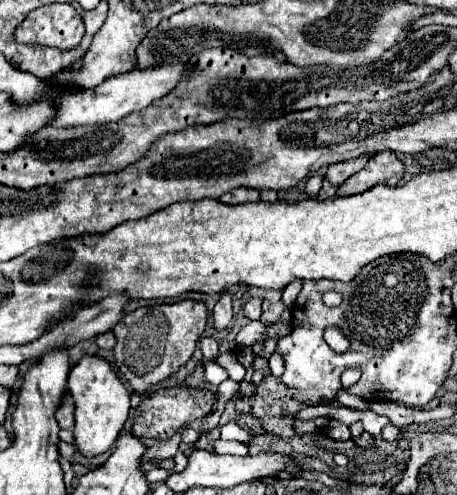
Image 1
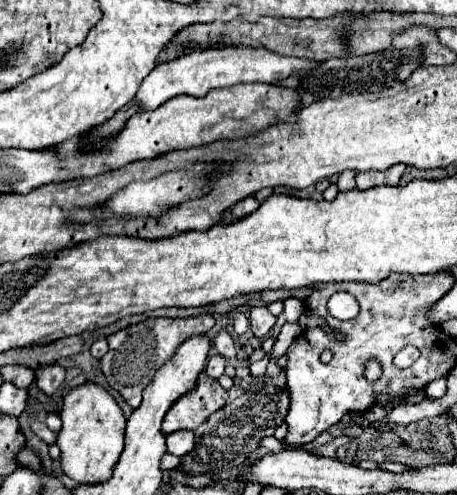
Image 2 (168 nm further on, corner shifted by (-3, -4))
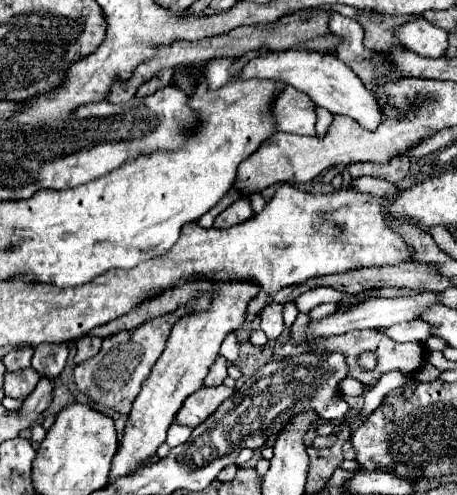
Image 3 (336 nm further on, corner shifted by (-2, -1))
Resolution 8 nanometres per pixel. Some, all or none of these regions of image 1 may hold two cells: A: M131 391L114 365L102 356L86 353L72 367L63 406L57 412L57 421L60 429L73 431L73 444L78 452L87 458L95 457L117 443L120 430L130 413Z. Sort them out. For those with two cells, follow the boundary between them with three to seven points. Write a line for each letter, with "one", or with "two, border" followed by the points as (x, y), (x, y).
A: two, border (67, 390), (74, 406), (73, 430)

